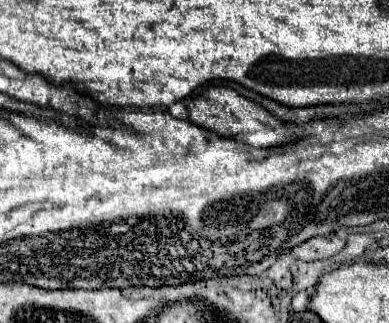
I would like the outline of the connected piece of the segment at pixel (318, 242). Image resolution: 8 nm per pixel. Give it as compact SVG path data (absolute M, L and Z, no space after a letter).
M337 233L329 237L313 237L297 247L291 249L291 255L301 259L301 261L317 261L317 259L327 259L339 253L345 247L345 239L339 237Z

